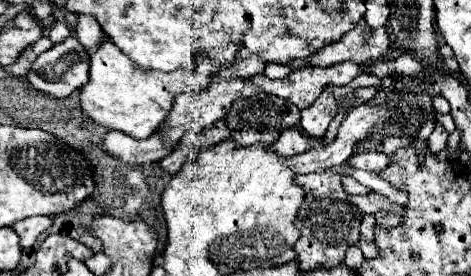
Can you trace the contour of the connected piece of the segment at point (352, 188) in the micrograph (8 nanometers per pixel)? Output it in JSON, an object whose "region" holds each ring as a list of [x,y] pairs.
{"region":[[[344,176],[342,178],[342,184],[344,184],[344,190],[351,195],[360,194],[360,196],[368,196],[372,190],[370,188],[366,188],[366,186],[362,186],[360,182],[354,180],[354,178],[350,178],[350,176]]]}

